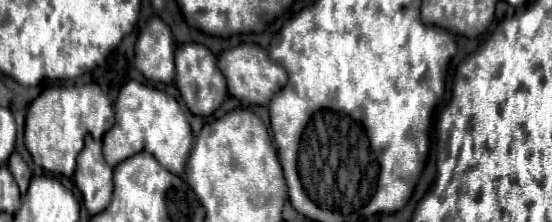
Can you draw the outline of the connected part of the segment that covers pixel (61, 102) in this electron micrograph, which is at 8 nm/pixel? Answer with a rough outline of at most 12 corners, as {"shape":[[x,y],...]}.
{"shape":[[91,82],[32,101],[24,143],[43,170],[72,177],[86,136],[114,125]]}

